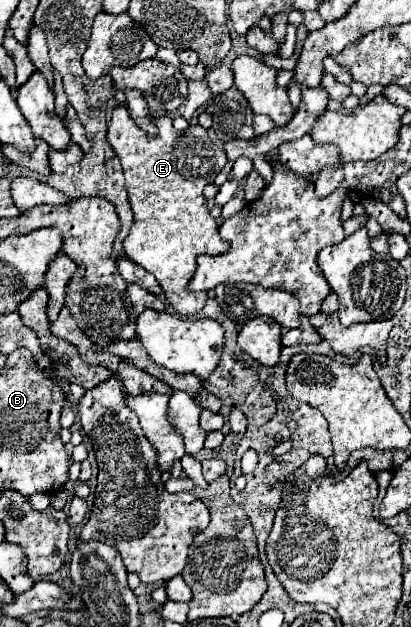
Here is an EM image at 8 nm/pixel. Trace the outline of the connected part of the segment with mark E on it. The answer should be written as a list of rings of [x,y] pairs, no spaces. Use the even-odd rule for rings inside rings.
[[[118,105],[112,111],[106,139],[112,145],[116,157],[120,159],[124,179],[126,179],[126,191],[128,191],[132,213],[134,213],[134,223],[122,245],[128,259],[132,259],[134,263],[138,263],[140,267],[144,267],[148,273],[156,277],[170,307],[180,315],[190,315],[190,313],[198,313],[206,303],[206,301],[194,301],[194,295],[186,291],[186,285],[196,271],[196,257],[200,253],[220,255],[222,251],[226,251],[226,243],[220,239],[218,225],[214,217],[210,215],[206,207],[206,199],[202,195],[202,189],[208,183],[214,183],[216,173],[226,165],[226,155],[222,147],[214,147],[214,143],[206,135],[206,129],[200,125],[196,127],[190,125],[184,133],[178,133],[172,127],[170,117],[156,117],[154,125],[156,125],[156,135],[150,135],[128,117],[128,111],[124,105]]]

